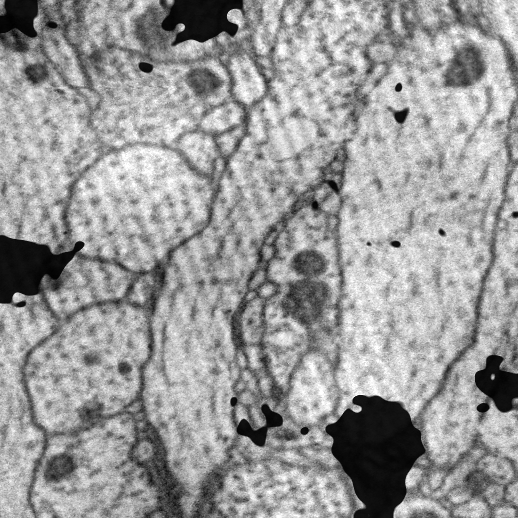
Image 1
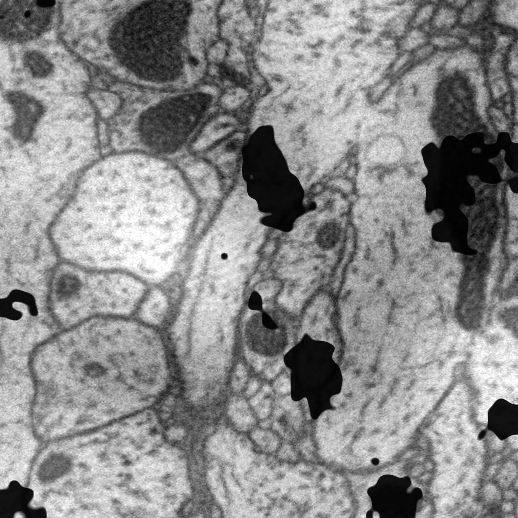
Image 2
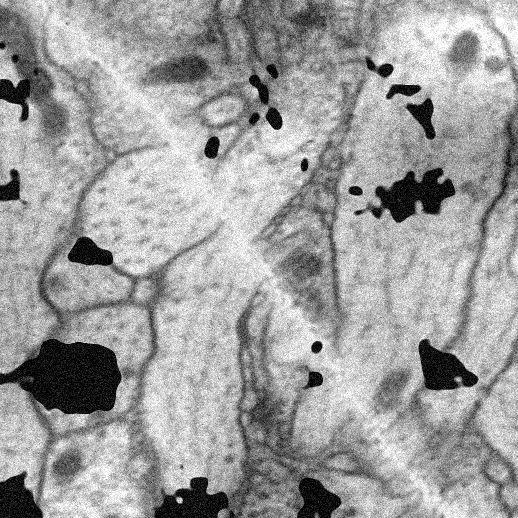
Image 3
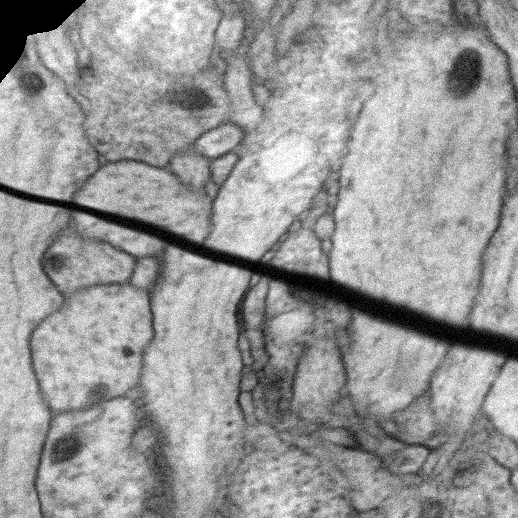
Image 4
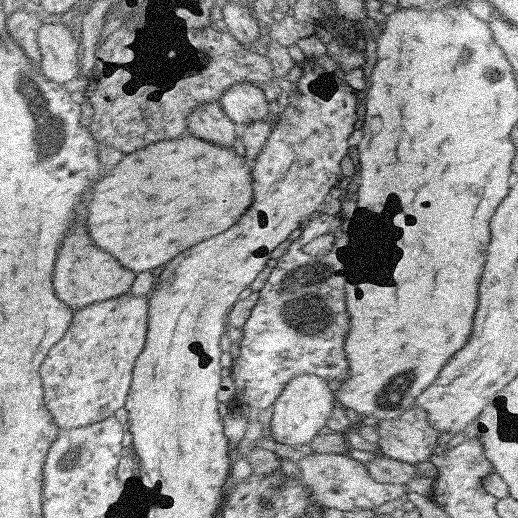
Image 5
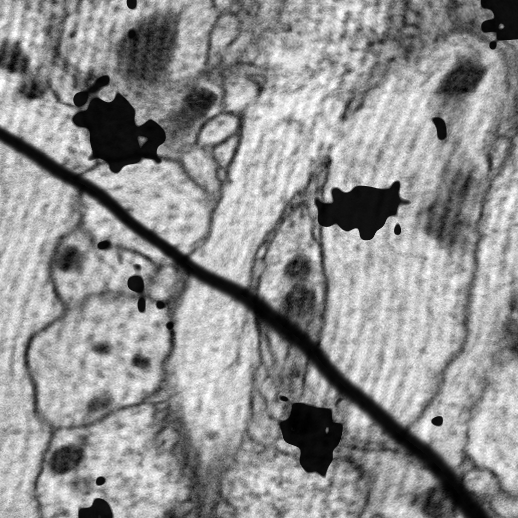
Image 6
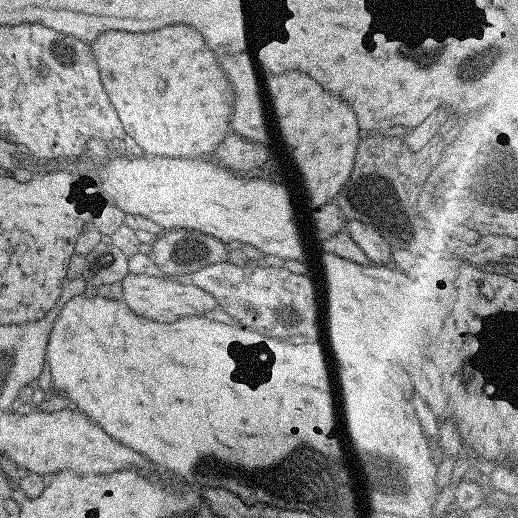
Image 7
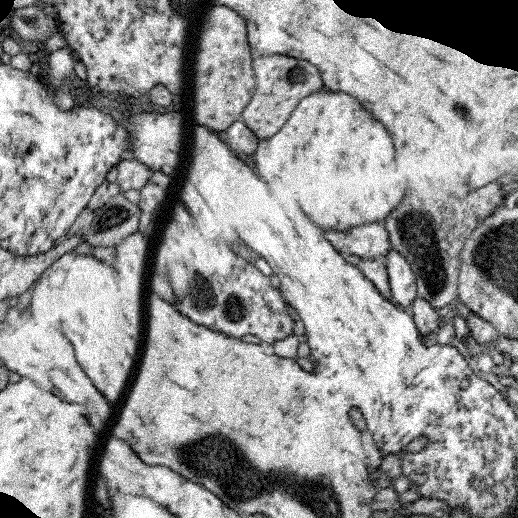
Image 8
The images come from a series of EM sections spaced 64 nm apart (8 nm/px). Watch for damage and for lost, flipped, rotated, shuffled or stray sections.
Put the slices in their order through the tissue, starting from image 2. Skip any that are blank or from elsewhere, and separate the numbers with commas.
2, 7, 8, 6, 1, 4, 3, 5

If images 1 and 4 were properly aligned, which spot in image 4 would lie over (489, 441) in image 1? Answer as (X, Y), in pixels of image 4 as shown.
(495, 419)

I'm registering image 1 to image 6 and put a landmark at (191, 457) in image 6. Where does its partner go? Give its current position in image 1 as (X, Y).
(171, 466)

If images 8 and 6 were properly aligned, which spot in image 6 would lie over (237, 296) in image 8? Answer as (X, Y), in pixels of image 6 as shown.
(289, 265)

